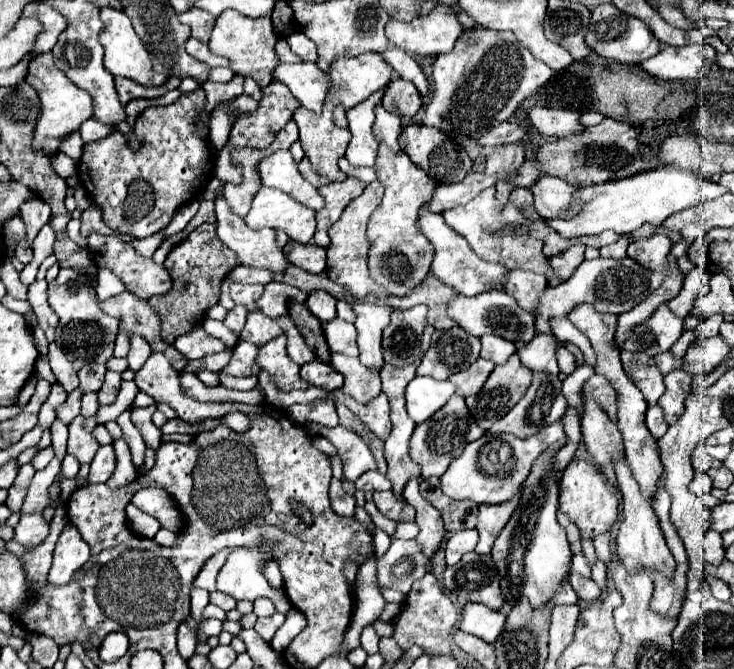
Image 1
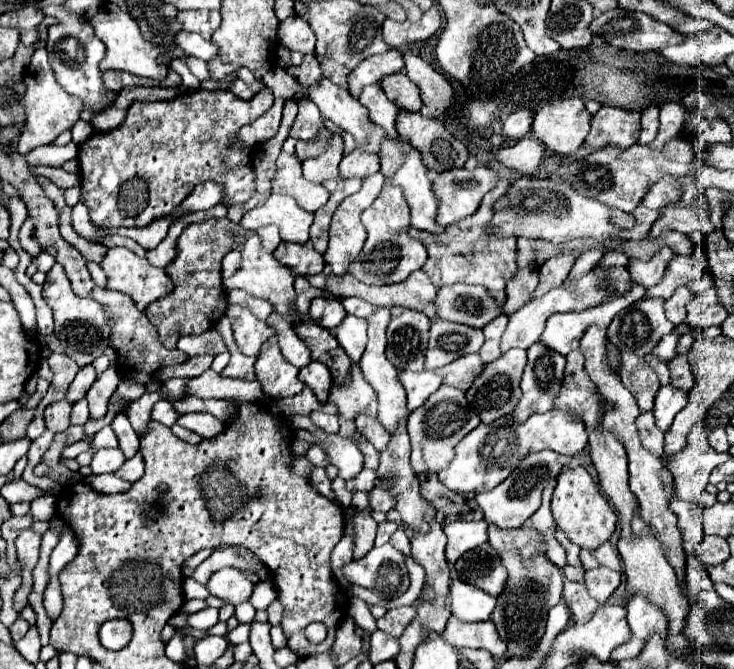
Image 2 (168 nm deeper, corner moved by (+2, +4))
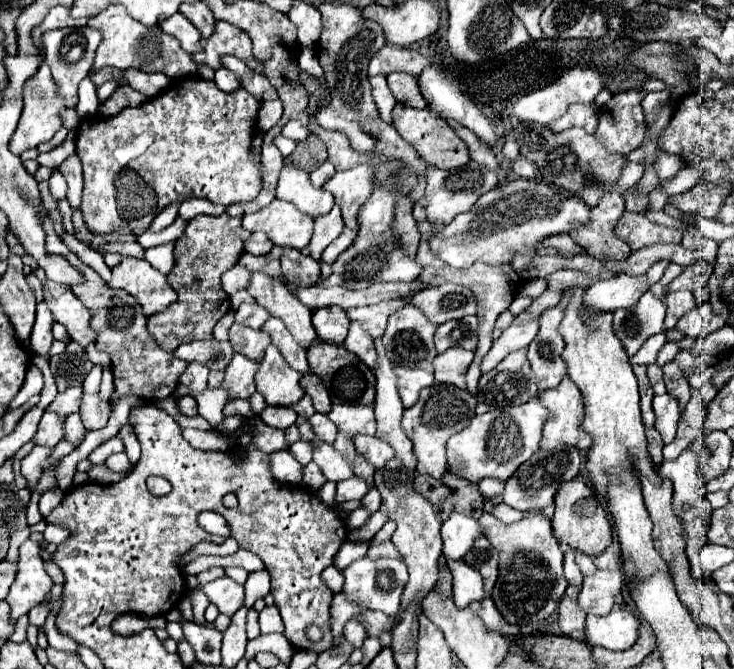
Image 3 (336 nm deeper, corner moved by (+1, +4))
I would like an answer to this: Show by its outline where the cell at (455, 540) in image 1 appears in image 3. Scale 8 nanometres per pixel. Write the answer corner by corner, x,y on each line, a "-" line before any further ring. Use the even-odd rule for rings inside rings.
452,513
442,523
442,541
446,559
462,559
474,541
482,535
476,519
462,513

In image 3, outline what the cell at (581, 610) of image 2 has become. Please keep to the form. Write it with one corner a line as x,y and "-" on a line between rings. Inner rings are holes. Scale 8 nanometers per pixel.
564,597
558,605
558,623
564,635
578,641
586,641
582,639
582,635
586,635
586,613
578,607
578,603
570,601
568,597

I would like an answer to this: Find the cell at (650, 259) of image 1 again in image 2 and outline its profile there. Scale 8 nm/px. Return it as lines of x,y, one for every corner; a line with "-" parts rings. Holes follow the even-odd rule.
661,247
649,261
629,259
627,267
629,267
629,273
635,283
641,283
643,287
651,287
661,281
671,257
673,257
673,251
669,247

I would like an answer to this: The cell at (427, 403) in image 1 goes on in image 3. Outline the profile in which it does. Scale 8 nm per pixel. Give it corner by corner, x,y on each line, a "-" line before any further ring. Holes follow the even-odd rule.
394,367
394,373
398,375
398,393
404,407
412,407
418,401
420,389
430,387
434,383
434,375
422,369

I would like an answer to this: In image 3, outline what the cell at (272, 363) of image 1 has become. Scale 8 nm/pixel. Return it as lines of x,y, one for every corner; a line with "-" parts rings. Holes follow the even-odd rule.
268,345
256,373
256,391
264,397
266,405
288,407
298,403
304,397
300,379
302,373
290,369
280,351
274,345

